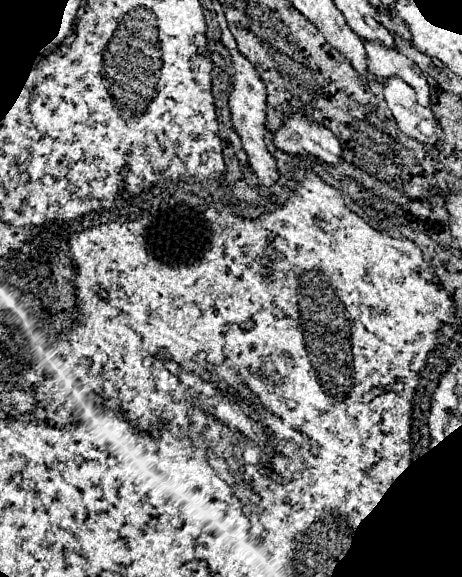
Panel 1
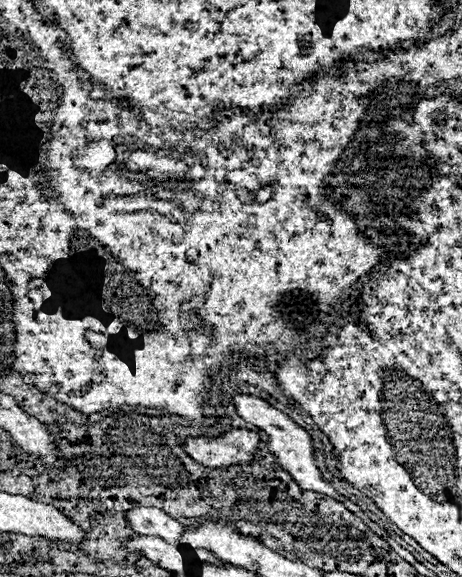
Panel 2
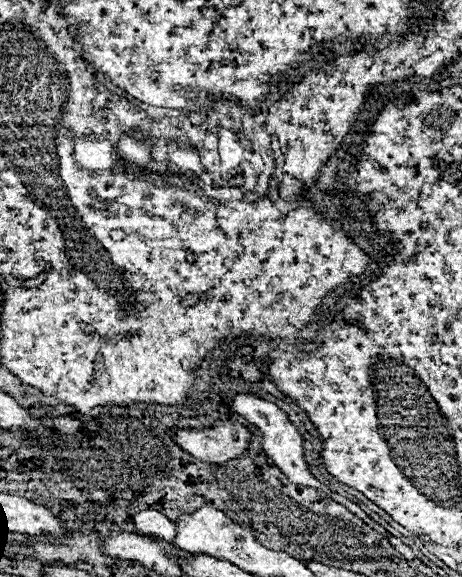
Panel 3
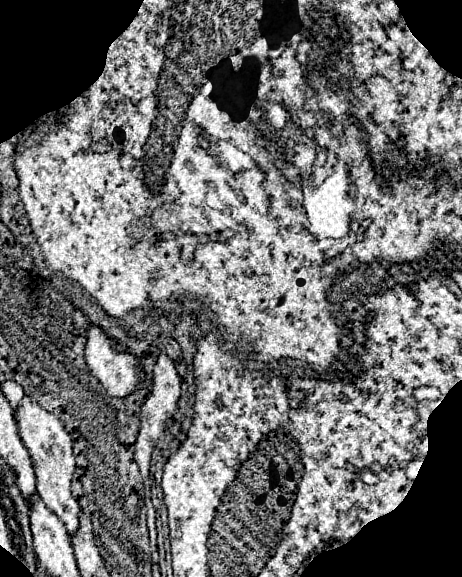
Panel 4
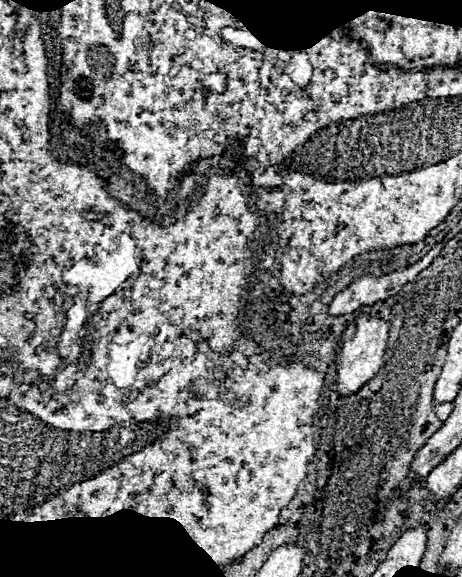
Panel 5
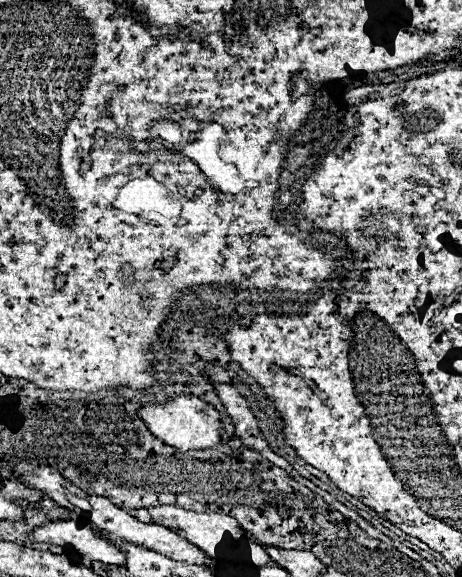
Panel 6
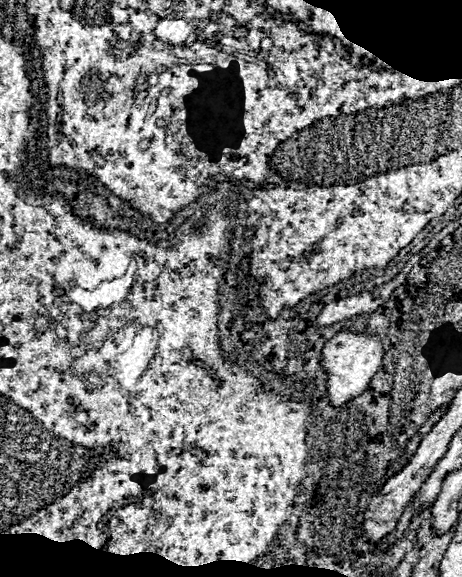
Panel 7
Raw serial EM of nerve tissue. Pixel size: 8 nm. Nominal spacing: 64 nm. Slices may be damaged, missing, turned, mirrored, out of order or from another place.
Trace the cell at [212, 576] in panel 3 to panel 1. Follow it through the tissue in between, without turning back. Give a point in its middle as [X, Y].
[362, 17]

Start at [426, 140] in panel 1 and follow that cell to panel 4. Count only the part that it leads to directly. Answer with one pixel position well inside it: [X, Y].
[12, 391]

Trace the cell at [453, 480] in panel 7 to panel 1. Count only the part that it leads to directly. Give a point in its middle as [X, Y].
[384, 60]

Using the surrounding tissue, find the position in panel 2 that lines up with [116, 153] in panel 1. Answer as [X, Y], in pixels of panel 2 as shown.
[393, 347]

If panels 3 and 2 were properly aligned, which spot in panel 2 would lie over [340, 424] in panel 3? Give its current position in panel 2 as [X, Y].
[341, 426]

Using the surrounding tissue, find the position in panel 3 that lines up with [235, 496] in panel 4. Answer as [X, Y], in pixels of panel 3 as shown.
[388, 431]

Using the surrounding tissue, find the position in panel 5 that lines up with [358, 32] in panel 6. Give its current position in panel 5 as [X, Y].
[2, 117]

